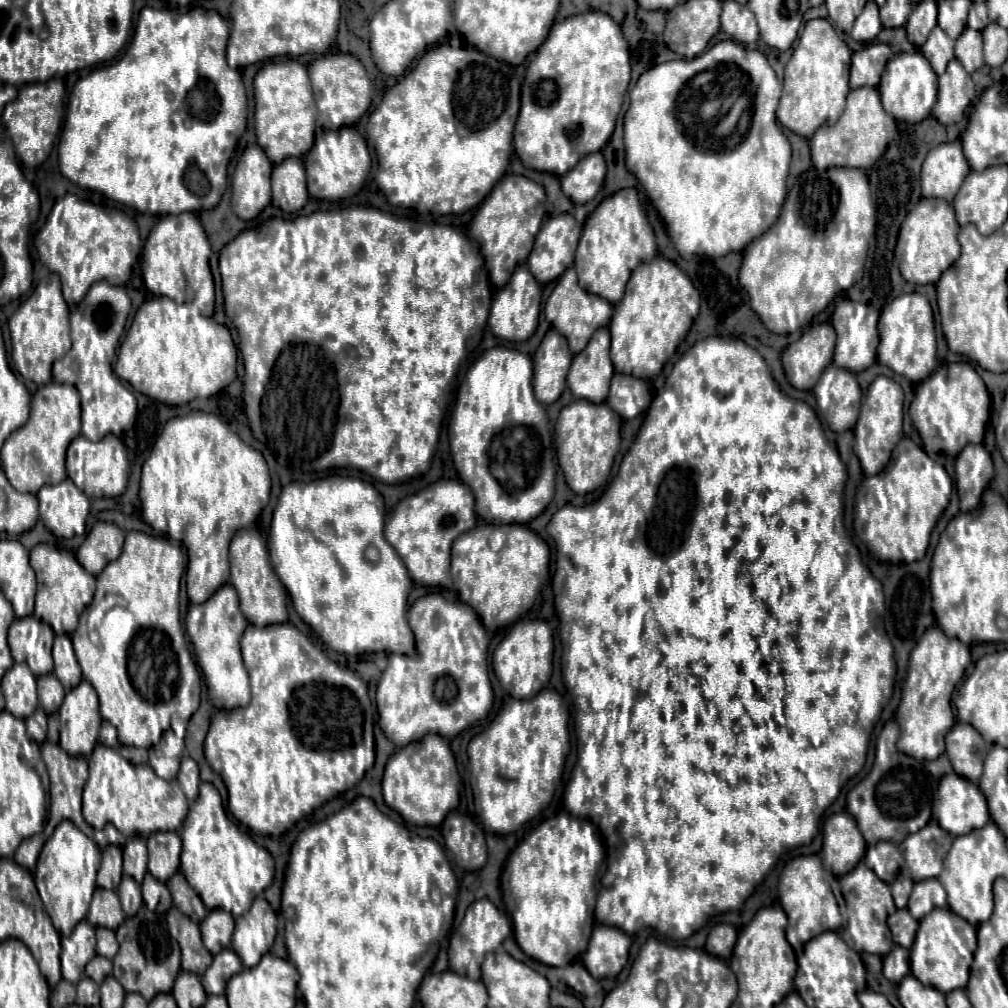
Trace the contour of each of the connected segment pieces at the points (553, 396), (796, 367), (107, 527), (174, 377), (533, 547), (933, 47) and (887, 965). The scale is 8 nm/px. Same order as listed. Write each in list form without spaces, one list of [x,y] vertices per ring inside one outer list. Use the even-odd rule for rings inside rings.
[[[551,328],[533,354],[533,390],[541,404],[551,404],[561,396],[571,360],[573,354],[567,346],[567,340],[555,328]]]
[[[815,324],[783,352],[783,370],[791,386],[811,390],[821,372],[833,362],[835,330],[831,324]]]
[[[97,522],[77,550],[77,560],[89,574],[99,574],[109,562],[119,558],[123,540],[125,536],[121,528],[109,522]]]
[[[159,296],[145,300],[139,306],[133,324],[119,348],[115,372],[121,380],[129,382],[141,394],[169,406],[181,406],[191,402],[193,398],[209,398],[221,392],[225,386],[229,386],[235,380],[237,376],[235,366],[237,366],[237,350],[225,326],[217,324],[213,318],[203,316],[197,308],[175,304],[171,298]]]
[[[480,523],[467,534],[461,534],[451,548],[451,576],[459,598],[469,604],[488,630],[504,629],[514,624],[534,605],[543,580],[549,577],[549,546],[527,525],[494,525]]]
[[[935,26],[935,30],[931,30],[927,42],[921,46],[923,56],[931,62],[931,68],[935,70],[937,76],[941,76],[949,64],[949,60],[953,60],[953,38],[949,38],[939,26]]]
[[[895,946],[885,958],[883,958],[883,974],[891,982],[901,982],[909,974],[909,950]]]

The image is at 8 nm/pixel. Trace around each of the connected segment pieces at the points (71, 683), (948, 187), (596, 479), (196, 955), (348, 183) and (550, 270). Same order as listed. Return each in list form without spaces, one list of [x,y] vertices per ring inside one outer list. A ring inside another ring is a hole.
[[[67,634],[55,636],[53,660],[55,660],[55,676],[59,678],[65,690],[73,690],[81,682],[81,666],[77,662],[71,638]]]
[[[959,140],[935,146],[921,168],[921,194],[953,202],[963,178],[971,172]]]
[[[575,400],[559,412],[555,424],[555,446],[557,446],[557,460],[567,486],[583,496],[601,488],[613,466],[613,458],[619,450],[619,428],[621,418],[607,406],[607,404],[593,404],[587,400]]]
[[[175,908],[169,914],[173,916],[171,922],[177,924],[177,942],[181,946],[181,954],[183,954],[181,956],[181,968],[201,976],[207,970],[207,966],[211,964],[213,956],[201,942],[199,924]]]
[[[341,128],[341,130],[323,132],[323,136],[319,136],[315,140],[315,146],[309,150],[309,162],[307,162],[307,154],[305,154],[303,164],[307,170],[309,194],[317,200],[333,202],[333,200],[351,198],[361,190],[361,186],[371,170],[371,156],[367,150],[367,142],[355,128]]]
[[[567,212],[543,222],[527,260],[529,270],[535,274],[537,282],[553,282],[565,272],[567,266],[573,264],[579,236],[581,228]]]

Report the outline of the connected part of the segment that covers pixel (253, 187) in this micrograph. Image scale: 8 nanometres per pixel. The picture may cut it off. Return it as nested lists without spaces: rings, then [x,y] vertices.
[[[249,146],[233,174],[233,210],[241,220],[253,220],[271,202],[271,162],[259,146]]]

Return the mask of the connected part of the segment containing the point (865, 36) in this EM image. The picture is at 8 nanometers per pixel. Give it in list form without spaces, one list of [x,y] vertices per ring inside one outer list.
[[[867,2],[863,12],[857,16],[855,26],[851,30],[851,38],[857,42],[873,42],[877,34],[881,32],[881,20],[879,20],[879,6],[875,2]]]

